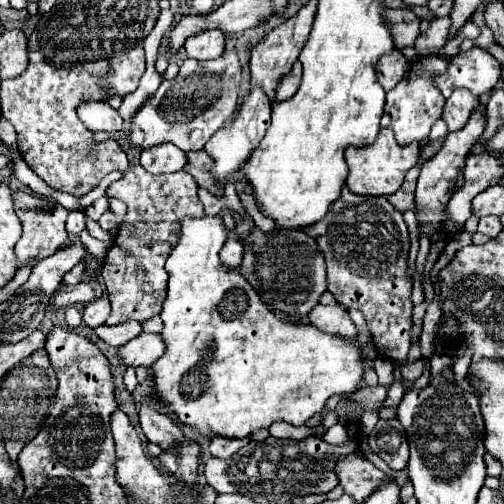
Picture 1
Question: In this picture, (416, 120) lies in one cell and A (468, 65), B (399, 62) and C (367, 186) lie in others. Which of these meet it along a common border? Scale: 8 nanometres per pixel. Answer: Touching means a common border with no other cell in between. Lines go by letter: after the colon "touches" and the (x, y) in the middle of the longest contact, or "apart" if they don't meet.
A: touches (436, 75)
B: touches (399, 81)
C: touches (398, 143)

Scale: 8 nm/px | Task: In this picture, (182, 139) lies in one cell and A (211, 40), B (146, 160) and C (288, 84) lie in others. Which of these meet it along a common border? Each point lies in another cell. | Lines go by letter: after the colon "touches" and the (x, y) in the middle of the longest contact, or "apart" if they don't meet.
A: touches (206, 60)
B: touches (164, 143)
C: apart

